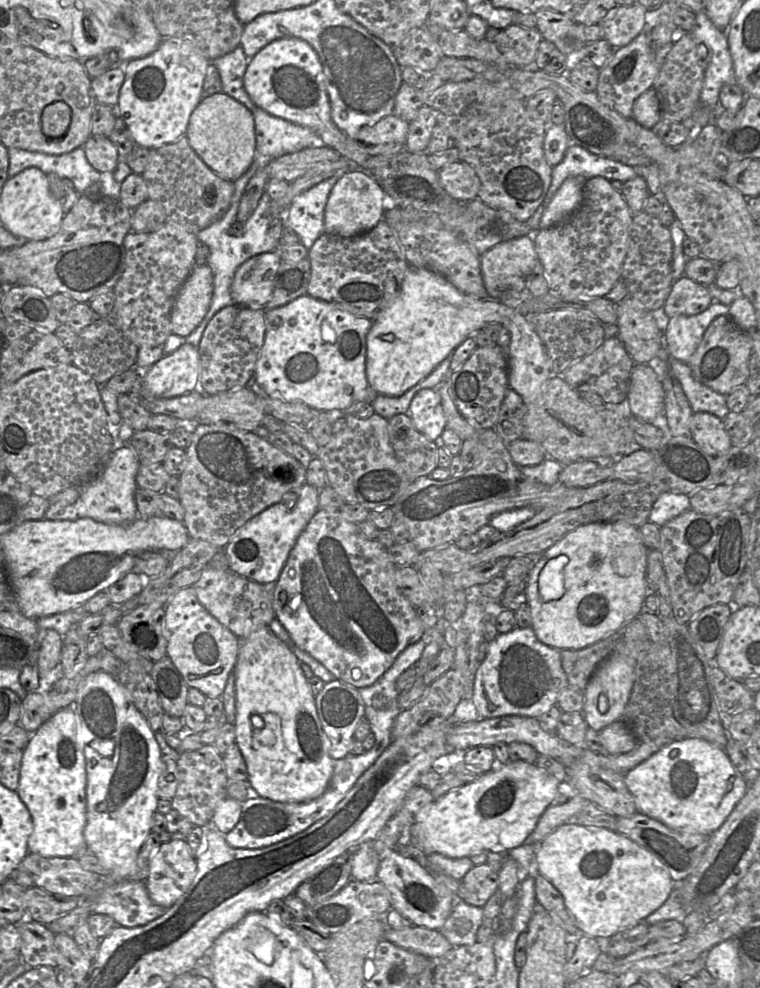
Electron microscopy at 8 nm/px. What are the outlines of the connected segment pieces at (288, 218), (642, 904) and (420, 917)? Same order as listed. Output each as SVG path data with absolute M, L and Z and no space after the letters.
M336 173L295 196L283 214L283 227L292 229L308 250L324 233L327 199L341 174Z
M562 825L537 845L536 864L539 874L562 895L580 933L596 939L609 939L621 930L645 922L667 900L674 887L668 870L656 856L626 836L606 828Z
M394 849L382 855L377 880L388 890L392 908L415 926L440 930L455 905L456 894L452 893L446 885L438 882L433 872L417 860L402 855Z

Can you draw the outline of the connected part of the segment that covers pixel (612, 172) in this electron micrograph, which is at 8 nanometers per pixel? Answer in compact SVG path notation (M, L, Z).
M570 145L563 160L552 169L552 180L544 201L525 223L533 232L540 229L540 220L544 210L567 178L581 177L586 180L601 176L610 181L618 180L624 183L637 175L635 167L612 158L592 154L580 146Z

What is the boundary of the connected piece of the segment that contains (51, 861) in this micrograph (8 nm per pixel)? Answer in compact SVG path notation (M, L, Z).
M29 853L23 859L10 878L15 880L17 872L25 872L34 881L34 885L55 895L67 897L80 897L87 894L99 881L100 875L85 870L78 858L51 857L46 858L36 853Z

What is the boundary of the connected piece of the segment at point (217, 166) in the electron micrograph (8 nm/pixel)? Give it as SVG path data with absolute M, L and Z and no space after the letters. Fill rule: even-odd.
M224 92L201 99L190 116L185 137L203 162L225 180L238 179L255 158L256 137L253 115L242 103Z

